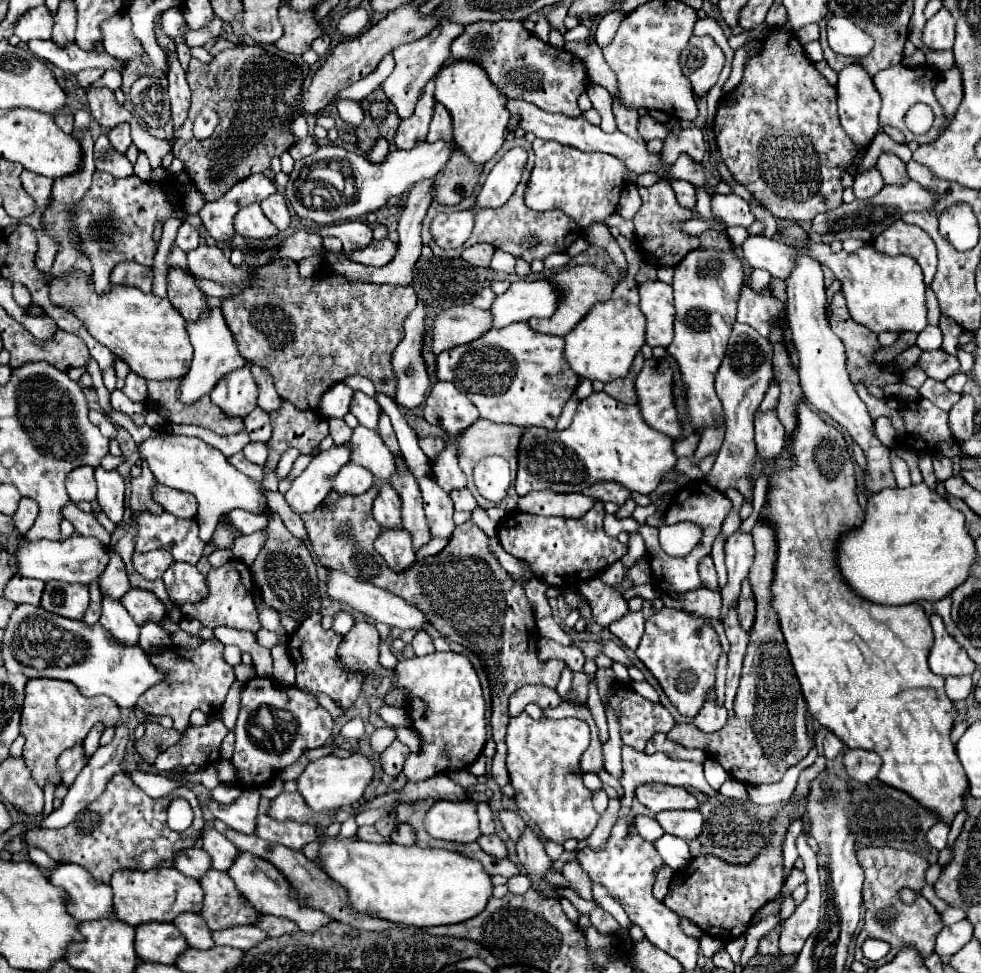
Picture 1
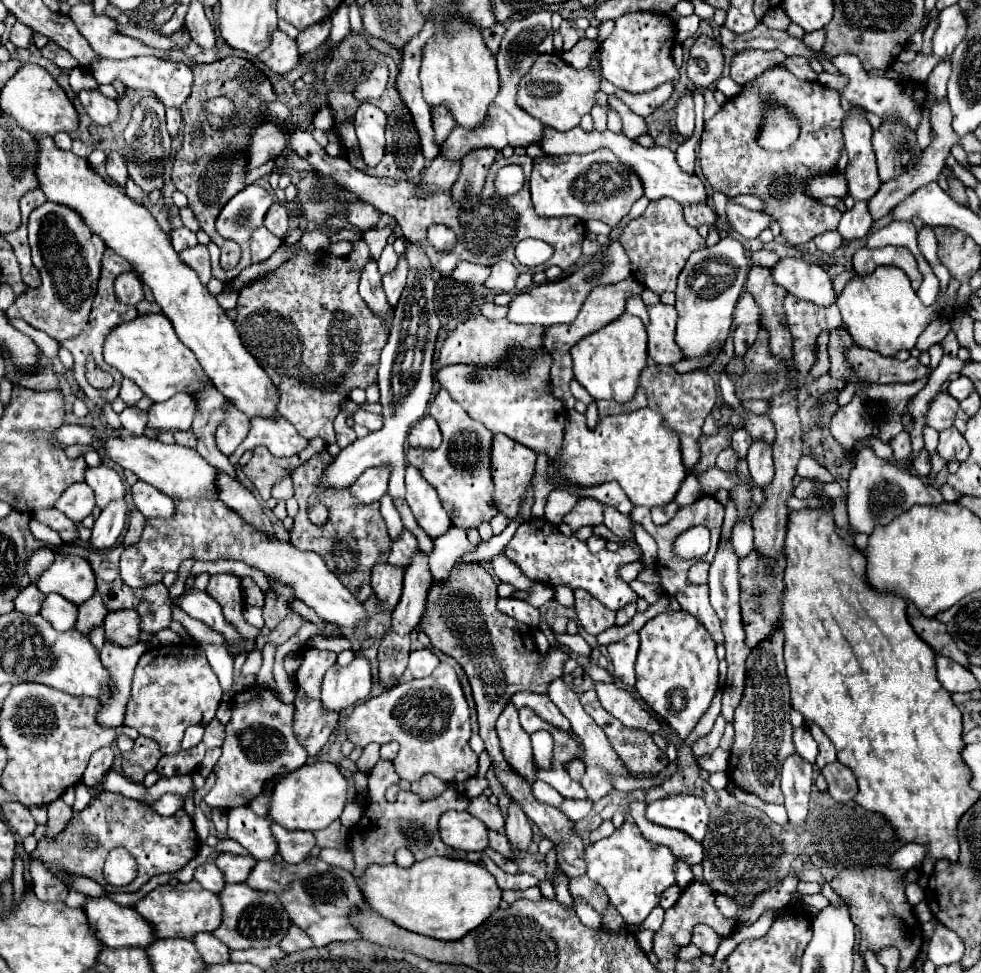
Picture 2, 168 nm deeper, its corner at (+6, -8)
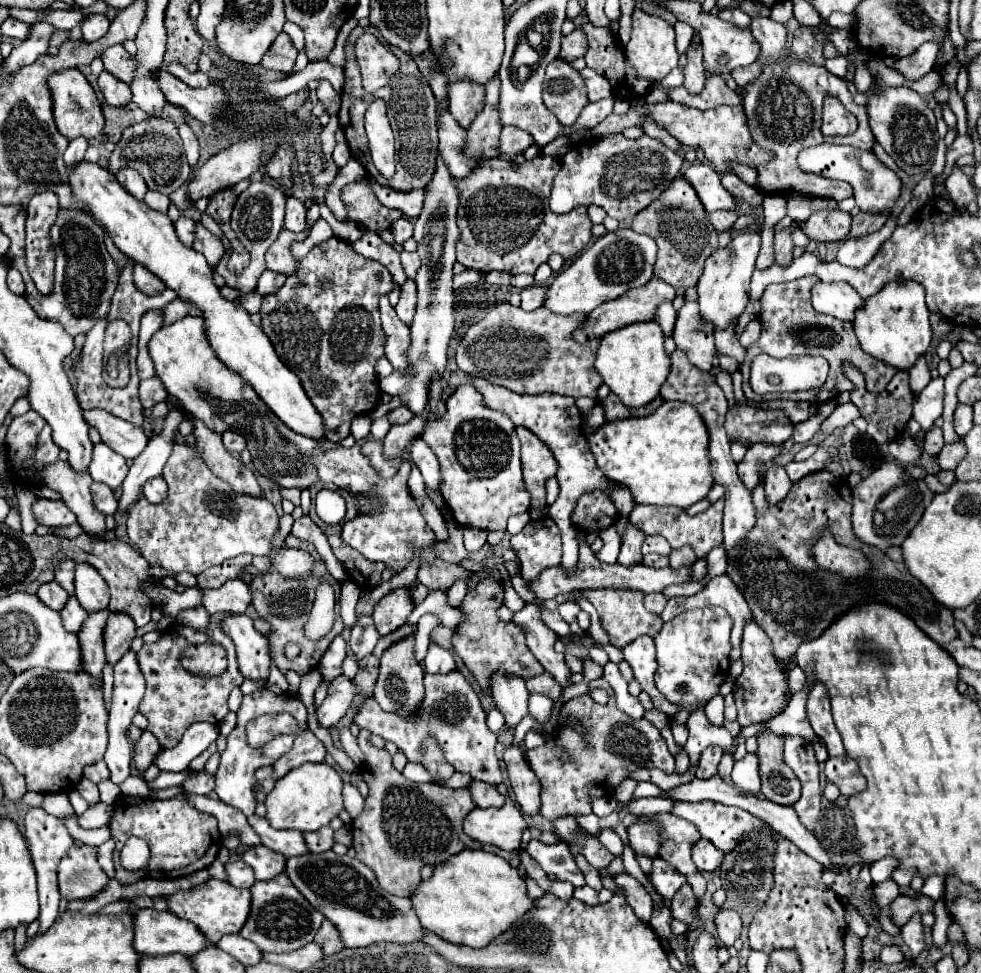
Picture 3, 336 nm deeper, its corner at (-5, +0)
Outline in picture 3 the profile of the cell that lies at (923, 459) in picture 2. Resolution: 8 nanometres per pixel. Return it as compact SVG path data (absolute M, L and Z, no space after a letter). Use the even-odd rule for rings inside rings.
M933 426L927 434L925 434L925 452L927 454L931 454L931 456L935 456L935 454L939 454L939 450L943 448L943 432L941 432L941 428L937 428L937 426Z

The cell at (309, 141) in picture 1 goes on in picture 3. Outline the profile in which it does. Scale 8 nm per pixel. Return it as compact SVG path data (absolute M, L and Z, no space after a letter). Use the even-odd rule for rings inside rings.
M329 238L311 248L311 252L299 262L295 274L275 292L263 296L261 304L261 328L269 336L281 362L291 368L311 398L315 410L323 418L325 438L331 442L341 442L349 436L351 420L357 414L367 414L375 408L379 400L379 384L375 376L375 364L385 356L385 334L379 320L379 294L387 294L393 288L393 280L387 268L377 260L365 258L343 242L341 238ZM335 326L335 354L331 344L331 334Z

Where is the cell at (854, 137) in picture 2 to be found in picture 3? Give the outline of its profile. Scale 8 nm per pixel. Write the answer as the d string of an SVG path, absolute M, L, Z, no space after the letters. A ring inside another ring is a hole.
M824 142L819 146L815 146L815 148L803 150L799 154L799 166L805 172L819 172L819 174L829 176L829 178L843 176L843 178L837 178L837 180L845 180L853 186L855 202L865 212L879 212L879 210L893 208L895 200L899 198L899 192L901 192L899 176L889 166L885 166L873 150L853 150L852 146Z

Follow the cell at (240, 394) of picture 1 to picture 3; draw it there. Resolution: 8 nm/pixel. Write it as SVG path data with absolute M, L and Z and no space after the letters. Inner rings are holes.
M225 432L223 434L223 444L229 452L241 452L245 446L247 446L247 438L243 434L237 434L237 432Z

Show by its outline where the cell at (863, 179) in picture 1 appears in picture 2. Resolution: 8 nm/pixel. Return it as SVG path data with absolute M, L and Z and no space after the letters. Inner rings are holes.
M856 202L850 212L844 212L838 232L846 242L852 242L866 238L870 228L872 228L872 218L868 214L868 206L864 202Z

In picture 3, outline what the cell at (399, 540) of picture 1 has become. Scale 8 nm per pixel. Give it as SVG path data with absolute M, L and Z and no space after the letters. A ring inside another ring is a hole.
M407 586L395 588L389 594L385 594L373 612L373 620L379 634L389 634L395 628L403 626L413 608L415 608L413 596Z

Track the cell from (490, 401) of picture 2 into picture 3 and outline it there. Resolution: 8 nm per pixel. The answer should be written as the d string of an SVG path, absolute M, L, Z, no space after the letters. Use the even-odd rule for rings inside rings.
M469 376L469 380L475 386L475 390L483 396L483 400L487 402L489 408L507 414L515 426L523 426L523 428L531 430L553 452L553 456L555 456L555 460L559 464L559 468L557 468L557 480L559 480L561 492L559 492L557 500L549 506L547 514L561 528L561 536L563 536L563 558L561 558L559 566L565 570L565 574L569 574L569 576L575 574L579 548L577 548L575 526L571 524L571 512L575 508L577 498L581 494L601 490L601 492L605 492L613 500L613 504L615 504L615 508L617 508L617 512L621 516L629 516L631 510L633 510L633 506L635 506L631 490L627 490L627 486L623 486L619 482L607 480L605 474L595 466L595 458L593 458L591 450L587 450L587 438L585 438L585 432L583 432L583 416L577 410L573 398L567 398L567 396L561 396L561 394L523 396L523 394L515 394L515 392L503 388L503 386L495 386L489 380L479 378L479 376Z

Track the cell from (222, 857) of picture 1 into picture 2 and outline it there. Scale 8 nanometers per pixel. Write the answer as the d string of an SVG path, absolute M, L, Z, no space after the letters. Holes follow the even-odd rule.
M224 852L216 858L216 866L224 872L226 882L246 882L248 874L256 866L256 860L252 856L238 856Z

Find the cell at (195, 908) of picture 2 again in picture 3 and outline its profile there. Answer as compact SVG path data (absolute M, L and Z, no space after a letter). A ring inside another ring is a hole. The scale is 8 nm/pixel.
M209 878L207 882L201 882L199 886L191 888L191 890L179 890L179 892L167 896L165 900L167 900L169 912L177 914L183 920L193 922L211 944L219 942L219 938L223 934L237 934L241 930L243 922L247 920L249 906L251 906L249 890L239 890L239 888L231 886L229 882L215 880L215 878Z

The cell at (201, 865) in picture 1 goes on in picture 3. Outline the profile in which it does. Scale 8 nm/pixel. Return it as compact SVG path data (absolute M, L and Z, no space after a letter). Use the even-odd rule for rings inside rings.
M243 860L227 862L225 864L225 872L227 872L227 882L231 886L235 886L235 888L249 888L255 882L251 866L247 866Z

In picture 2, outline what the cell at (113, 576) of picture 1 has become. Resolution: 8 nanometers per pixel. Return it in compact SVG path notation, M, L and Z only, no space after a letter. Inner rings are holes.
M96 592L88 602L84 602L84 604L78 608L78 622L76 622L74 628L76 628L80 634L88 636L92 628L96 628L96 626L100 626L100 624L104 622L106 614L108 614L108 610L106 610L106 606L102 604L102 598L100 598L98 592Z

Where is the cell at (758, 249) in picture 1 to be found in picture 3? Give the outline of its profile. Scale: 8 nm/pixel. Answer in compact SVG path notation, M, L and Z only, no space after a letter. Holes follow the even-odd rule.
M815 282L811 302L817 312L831 314L839 320L853 320L855 310L863 306L863 298L847 282Z

